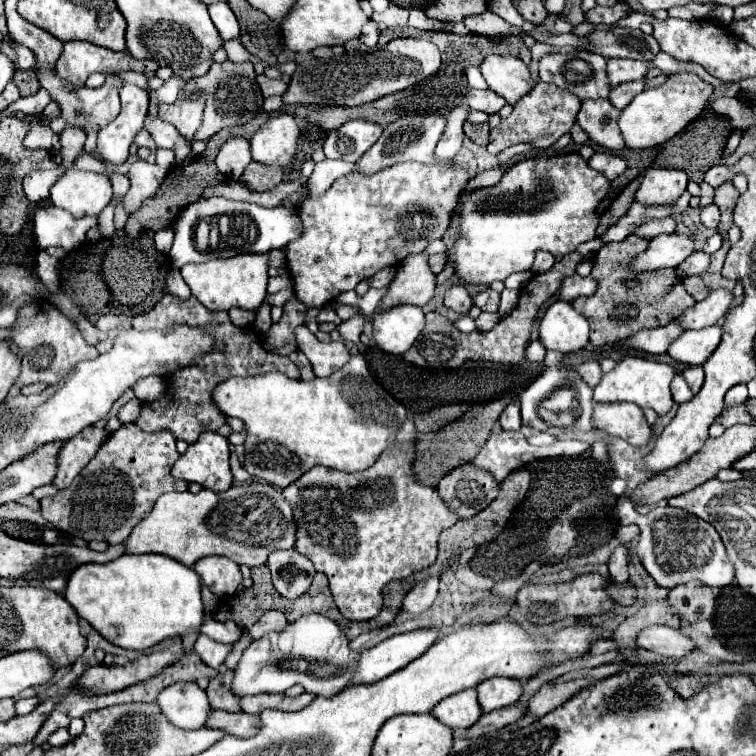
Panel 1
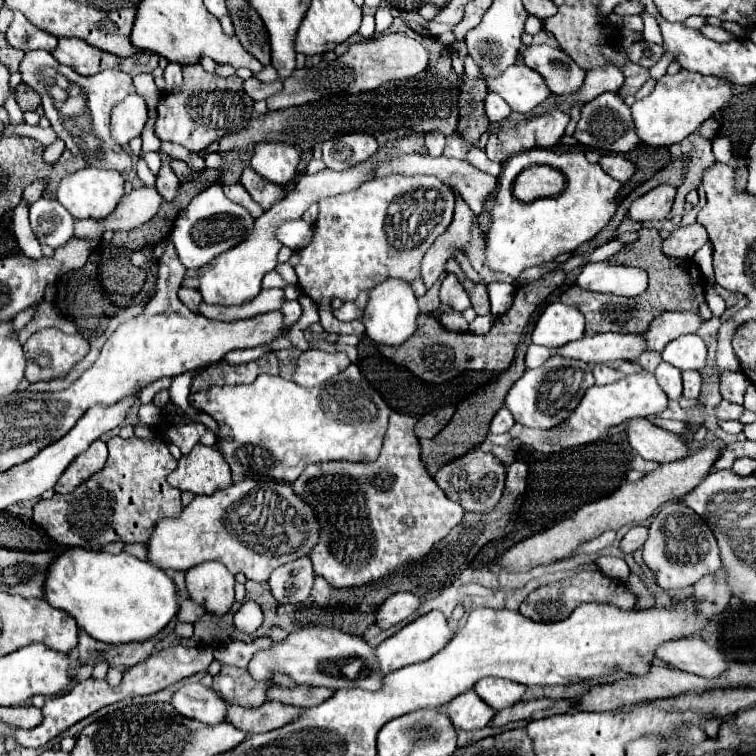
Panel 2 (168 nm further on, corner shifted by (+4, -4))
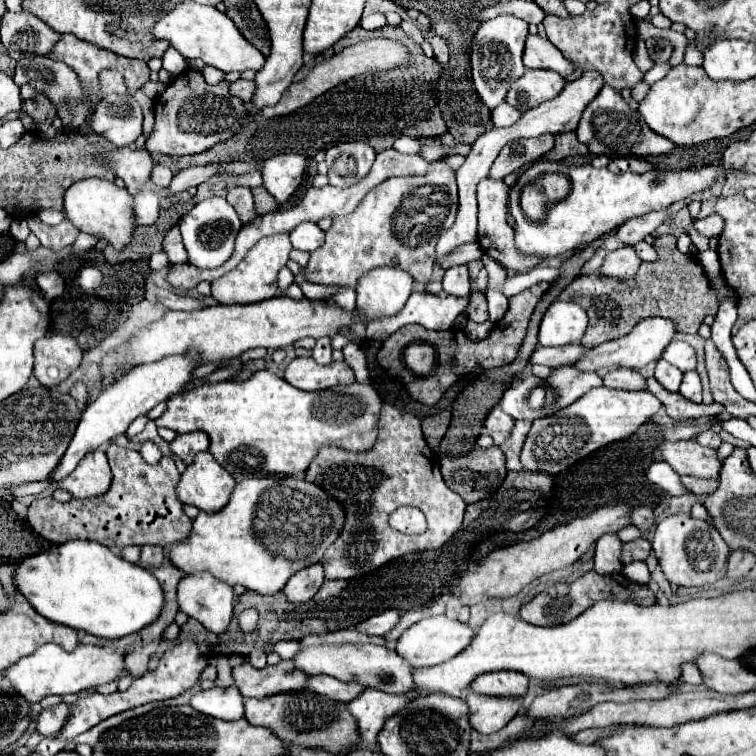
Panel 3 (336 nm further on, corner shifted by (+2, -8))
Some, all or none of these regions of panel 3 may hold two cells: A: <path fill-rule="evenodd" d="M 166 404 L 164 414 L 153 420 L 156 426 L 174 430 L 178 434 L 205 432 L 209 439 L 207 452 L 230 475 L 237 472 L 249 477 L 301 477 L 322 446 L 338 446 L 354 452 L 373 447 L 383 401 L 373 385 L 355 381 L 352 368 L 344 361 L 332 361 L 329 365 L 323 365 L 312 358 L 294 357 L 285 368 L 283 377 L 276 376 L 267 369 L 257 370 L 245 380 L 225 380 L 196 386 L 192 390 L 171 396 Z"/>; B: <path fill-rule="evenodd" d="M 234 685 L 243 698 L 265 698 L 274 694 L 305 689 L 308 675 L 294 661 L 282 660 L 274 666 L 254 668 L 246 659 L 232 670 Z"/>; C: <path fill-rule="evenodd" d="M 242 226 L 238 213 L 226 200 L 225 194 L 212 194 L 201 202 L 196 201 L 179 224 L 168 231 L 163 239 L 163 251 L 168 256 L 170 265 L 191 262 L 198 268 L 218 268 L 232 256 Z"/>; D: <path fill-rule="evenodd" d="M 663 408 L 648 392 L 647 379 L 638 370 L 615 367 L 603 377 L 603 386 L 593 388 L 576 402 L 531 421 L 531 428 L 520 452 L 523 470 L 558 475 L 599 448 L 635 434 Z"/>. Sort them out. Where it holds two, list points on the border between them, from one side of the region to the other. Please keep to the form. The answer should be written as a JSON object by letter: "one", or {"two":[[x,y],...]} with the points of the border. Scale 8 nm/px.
{"A":{"two":[[282,377],[295,387],[306,391],[326,389],[333,385],[349,384],[355,381]]},"B":"one","C":{"two":[[179,224],[180,235],[188,261]]},"D":{"two":[[603,385],[627,390],[646,389]]}}

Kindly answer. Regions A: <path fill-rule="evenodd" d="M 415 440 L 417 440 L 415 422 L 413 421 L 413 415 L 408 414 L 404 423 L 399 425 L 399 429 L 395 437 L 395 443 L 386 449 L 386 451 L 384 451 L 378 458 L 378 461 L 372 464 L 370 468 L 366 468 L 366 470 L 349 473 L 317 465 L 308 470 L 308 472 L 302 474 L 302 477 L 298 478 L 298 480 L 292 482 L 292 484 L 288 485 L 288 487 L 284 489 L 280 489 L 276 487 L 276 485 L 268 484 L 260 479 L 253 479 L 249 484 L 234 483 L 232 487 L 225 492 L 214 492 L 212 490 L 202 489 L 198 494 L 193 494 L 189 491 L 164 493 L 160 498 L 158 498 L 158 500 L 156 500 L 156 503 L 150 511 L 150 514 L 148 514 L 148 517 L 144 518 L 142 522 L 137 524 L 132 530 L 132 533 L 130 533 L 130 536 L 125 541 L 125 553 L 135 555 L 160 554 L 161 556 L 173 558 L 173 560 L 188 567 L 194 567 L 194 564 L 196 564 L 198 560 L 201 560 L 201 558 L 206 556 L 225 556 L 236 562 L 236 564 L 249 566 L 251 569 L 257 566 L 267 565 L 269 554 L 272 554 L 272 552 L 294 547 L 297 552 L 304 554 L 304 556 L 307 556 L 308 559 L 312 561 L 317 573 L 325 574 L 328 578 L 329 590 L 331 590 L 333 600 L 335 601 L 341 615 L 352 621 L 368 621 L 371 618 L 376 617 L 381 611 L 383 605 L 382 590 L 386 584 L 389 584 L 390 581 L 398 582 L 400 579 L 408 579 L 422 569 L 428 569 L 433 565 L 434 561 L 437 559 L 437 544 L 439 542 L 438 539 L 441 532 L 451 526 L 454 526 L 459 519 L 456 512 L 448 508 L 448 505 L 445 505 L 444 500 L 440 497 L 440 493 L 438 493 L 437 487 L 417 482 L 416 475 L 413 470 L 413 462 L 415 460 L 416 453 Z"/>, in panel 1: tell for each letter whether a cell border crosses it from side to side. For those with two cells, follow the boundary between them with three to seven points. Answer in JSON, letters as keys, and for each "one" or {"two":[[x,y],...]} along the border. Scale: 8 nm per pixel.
{"A":{"two":[[283,489],[283,498],[289,504],[296,523],[294,546]]}}

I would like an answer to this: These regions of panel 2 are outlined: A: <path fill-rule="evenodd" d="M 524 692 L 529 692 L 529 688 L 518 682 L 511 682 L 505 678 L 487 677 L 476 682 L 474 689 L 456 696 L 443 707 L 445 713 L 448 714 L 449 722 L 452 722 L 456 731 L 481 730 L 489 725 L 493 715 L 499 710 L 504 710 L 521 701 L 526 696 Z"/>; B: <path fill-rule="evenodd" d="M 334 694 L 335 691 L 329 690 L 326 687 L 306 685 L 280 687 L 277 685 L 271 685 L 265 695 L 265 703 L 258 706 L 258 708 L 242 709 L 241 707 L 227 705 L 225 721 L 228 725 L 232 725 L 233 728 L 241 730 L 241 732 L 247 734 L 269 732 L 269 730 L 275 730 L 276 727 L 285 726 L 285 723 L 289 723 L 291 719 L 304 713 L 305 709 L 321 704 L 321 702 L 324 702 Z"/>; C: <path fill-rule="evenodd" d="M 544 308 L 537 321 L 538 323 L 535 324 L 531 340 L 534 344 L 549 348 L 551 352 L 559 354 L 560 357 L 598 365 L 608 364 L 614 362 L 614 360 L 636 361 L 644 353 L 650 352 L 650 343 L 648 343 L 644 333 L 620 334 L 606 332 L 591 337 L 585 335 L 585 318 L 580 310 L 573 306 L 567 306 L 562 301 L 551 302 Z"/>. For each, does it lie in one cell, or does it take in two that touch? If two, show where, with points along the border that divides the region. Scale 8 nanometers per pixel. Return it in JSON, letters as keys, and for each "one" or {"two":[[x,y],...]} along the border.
{"A":{"two":[[474,689],[473,691],[495,712]]},"B":{"two":[[265,702],[280,701],[284,704],[304,709]]},"C":{"two":[[585,335],[578,340],[569,341],[553,351]]}}

